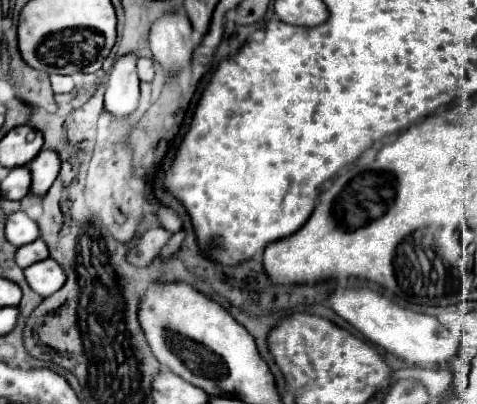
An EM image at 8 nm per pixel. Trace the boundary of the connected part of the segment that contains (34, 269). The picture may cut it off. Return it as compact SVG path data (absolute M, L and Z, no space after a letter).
M43 259L29 265L25 269L25 277L29 287L41 297L53 295L65 283L65 273L61 271L61 265L55 263L53 259Z

